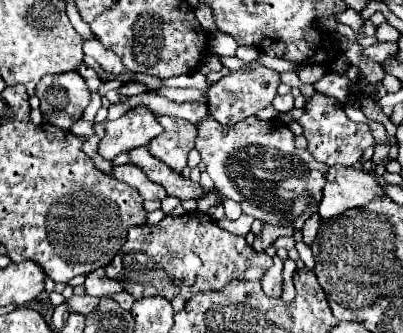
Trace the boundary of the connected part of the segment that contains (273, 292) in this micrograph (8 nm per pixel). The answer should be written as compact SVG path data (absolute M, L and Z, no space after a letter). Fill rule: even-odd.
M270 268L270 272L262 278L262 290L270 298L280 298L280 294L282 294L282 276L280 276L280 272L272 272L272 268Z

